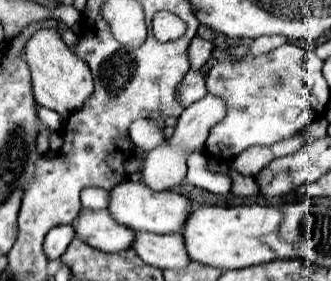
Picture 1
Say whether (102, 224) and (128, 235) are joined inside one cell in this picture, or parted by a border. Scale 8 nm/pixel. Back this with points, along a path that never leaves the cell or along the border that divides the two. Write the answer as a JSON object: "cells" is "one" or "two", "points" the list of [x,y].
{"cells":"one","points":[[115,229]]}

